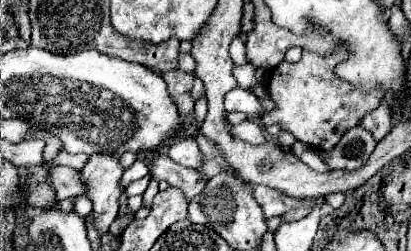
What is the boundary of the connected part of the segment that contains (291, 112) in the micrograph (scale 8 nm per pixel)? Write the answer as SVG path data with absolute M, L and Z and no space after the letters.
M339 47L331 55L317 55L305 51L299 63L287 63L287 61L279 63L271 71L267 85L271 99L275 101L275 109L265 113L261 123L265 127L277 123L281 129L293 133L293 137L303 145L319 151L331 151L335 143L341 139L341 135L347 129L359 125L363 117L371 113L375 107L379 107L379 101L383 99L383 91L363 93L357 87L339 81L333 69L345 57L347 51Z

